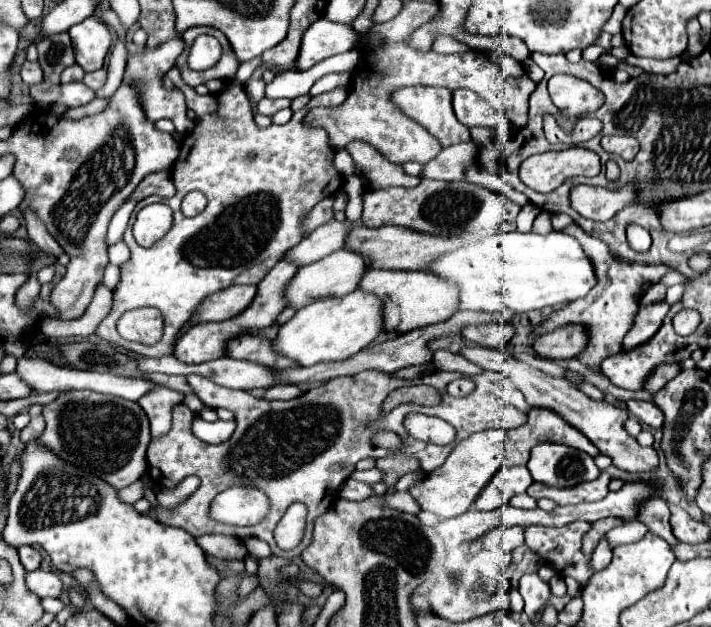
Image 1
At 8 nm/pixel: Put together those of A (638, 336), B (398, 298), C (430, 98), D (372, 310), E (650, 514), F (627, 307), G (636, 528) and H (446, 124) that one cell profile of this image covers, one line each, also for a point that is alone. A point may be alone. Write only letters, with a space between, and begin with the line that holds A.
A
B
C H
D
E
F
G

